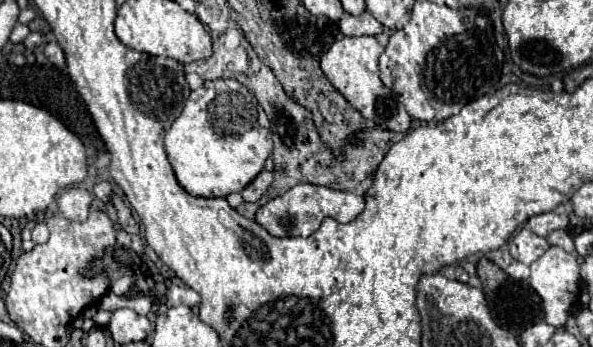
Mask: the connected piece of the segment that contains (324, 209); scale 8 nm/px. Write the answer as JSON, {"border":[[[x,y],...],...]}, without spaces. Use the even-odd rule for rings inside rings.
{"border":[[[298,183],[284,195],[270,199],[256,211],[256,223],[260,223],[270,235],[276,237],[310,237],[324,217],[332,217],[338,223],[348,223],[364,209],[364,197],[350,191],[336,191],[324,185]]]}

